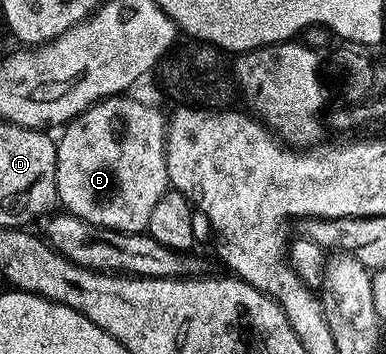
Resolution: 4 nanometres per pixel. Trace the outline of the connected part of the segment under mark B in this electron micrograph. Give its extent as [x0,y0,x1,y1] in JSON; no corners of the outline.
[56,96,172,234]

